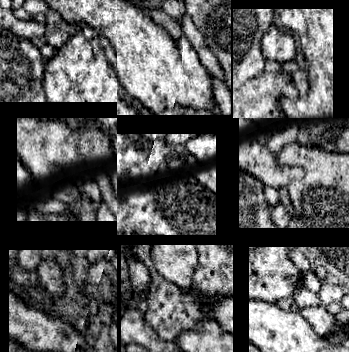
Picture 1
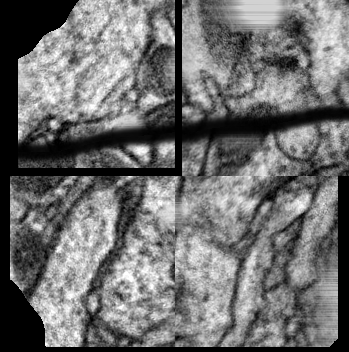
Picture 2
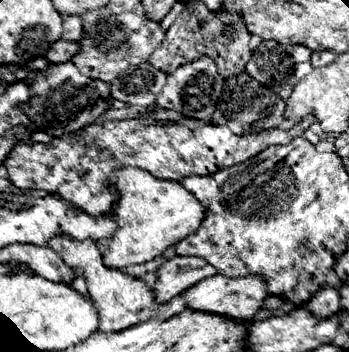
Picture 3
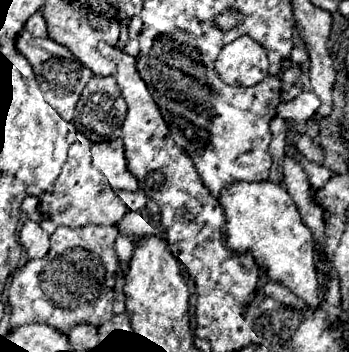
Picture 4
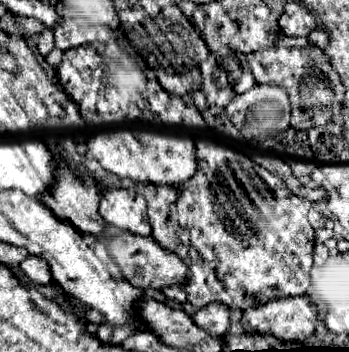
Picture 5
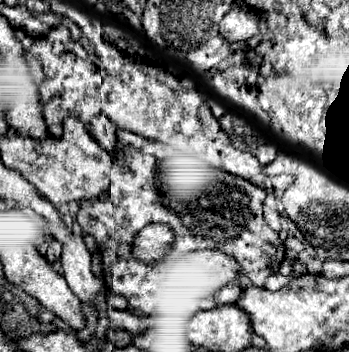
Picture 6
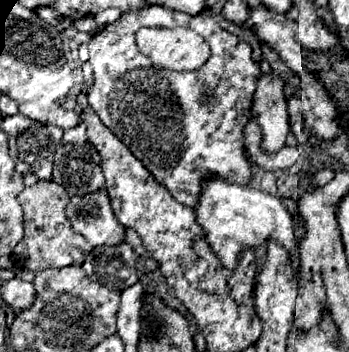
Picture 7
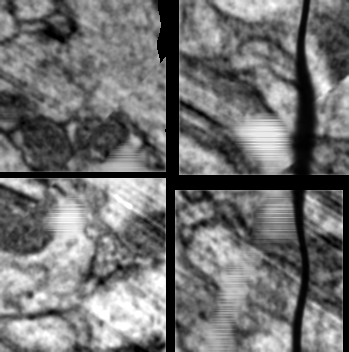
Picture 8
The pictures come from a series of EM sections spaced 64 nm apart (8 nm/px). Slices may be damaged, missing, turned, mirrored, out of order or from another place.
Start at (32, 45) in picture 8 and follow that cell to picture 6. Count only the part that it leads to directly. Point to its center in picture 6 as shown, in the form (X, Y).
(230, 88)

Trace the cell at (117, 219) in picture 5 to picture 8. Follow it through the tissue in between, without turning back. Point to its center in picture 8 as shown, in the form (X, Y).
(260, 52)

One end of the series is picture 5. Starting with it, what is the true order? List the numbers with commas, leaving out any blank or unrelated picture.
5, 3, 8, 7, 6, 2, 4, 1

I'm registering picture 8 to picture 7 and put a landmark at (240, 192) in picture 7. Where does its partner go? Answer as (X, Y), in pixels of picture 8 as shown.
(265, 9)

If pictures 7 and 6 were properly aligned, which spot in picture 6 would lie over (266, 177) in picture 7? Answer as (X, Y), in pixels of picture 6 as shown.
(70, 223)

